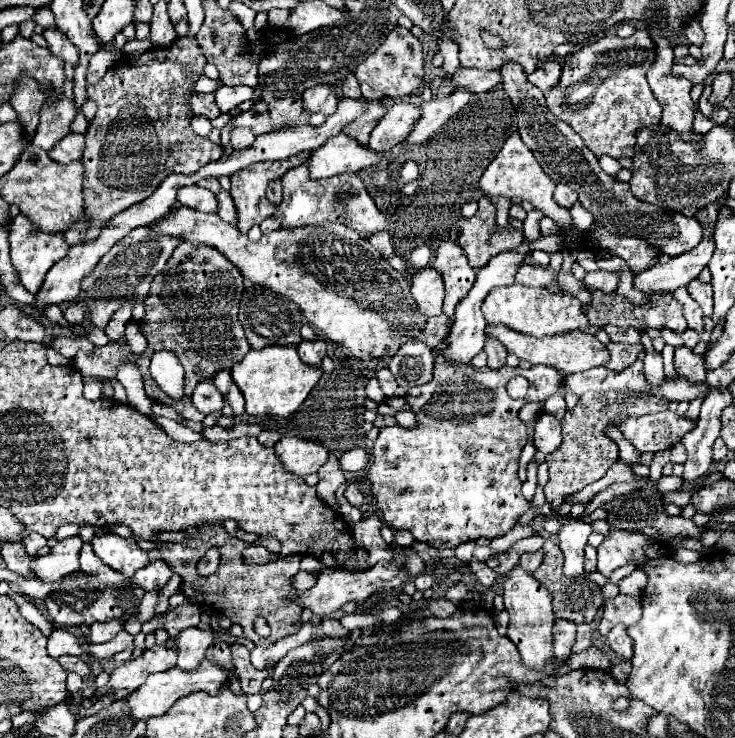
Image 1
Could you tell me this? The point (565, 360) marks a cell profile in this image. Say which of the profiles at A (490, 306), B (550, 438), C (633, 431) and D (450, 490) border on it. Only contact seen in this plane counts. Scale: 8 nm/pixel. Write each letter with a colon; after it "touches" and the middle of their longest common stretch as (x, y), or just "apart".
A: touches (529, 334)
B: apart
C: apart
D: touches (550, 366)

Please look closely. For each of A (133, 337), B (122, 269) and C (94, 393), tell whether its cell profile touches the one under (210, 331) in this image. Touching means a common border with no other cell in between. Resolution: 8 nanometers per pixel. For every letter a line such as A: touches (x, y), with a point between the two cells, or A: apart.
A: touches (145, 339)
B: touches (152, 281)
C: touches (92, 376)

